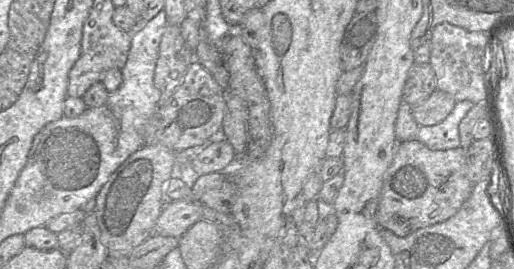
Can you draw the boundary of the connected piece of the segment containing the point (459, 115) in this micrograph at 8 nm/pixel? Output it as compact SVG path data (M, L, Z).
M457 101L452 112L442 122L433 126L419 126L415 140L431 150L456 149L461 146L459 124L475 103Z

